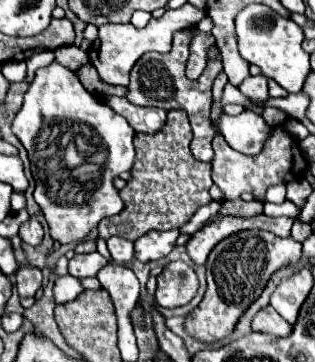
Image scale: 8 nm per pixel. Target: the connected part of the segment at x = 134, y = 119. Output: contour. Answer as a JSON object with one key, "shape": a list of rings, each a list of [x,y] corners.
{"shape":[[[111,96],[105,100],[115,112],[119,112],[121,116],[127,118],[129,126],[135,130],[135,132],[145,132],[145,134],[155,134],[163,124],[165,124],[165,118],[167,118],[167,112],[161,110],[161,108],[141,108],[141,106],[135,106],[131,104],[127,98],[117,98],[117,96]]]}

